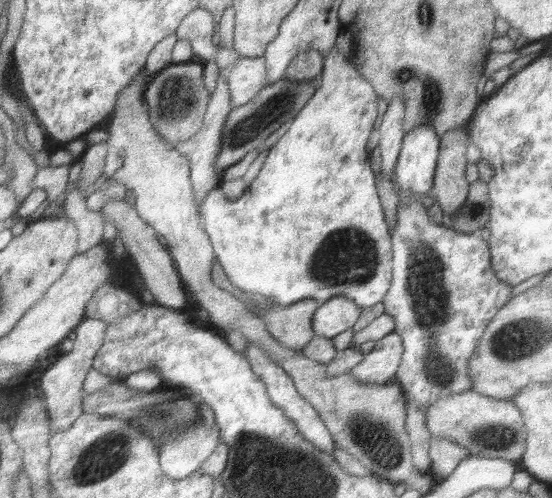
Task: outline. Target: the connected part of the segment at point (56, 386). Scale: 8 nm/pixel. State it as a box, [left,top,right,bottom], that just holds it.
[41,317,110,432]

